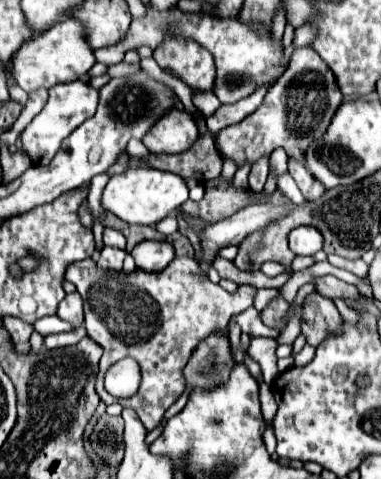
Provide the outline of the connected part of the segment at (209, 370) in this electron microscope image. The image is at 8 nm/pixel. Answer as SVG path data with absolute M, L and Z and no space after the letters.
M213 331L211 335L205 337L205 341L199 341L197 347L193 349L183 373L185 373L185 385L191 385L193 389L211 389L215 385L221 385L229 379L229 373L235 367L235 355L231 351L229 335L227 331Z

